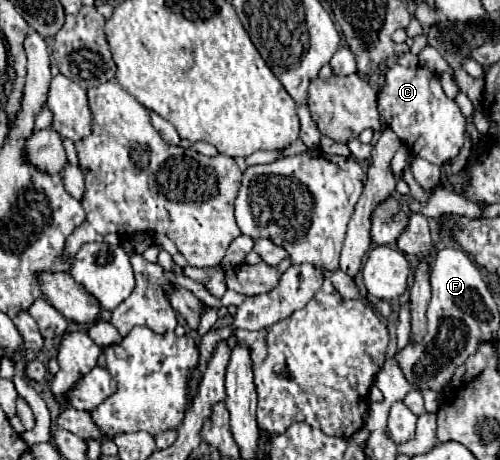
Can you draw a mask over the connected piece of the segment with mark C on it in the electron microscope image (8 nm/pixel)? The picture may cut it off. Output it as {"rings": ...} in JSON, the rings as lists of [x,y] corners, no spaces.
{"rings":[[[393,66],[387,72],[387,84],[379,92],[379,112],[399,140],[419,158],[443,166],[455,158],[465,140],[465,118],[459,106],[449,100],[441,88],[439,74],[423,66]]]}

